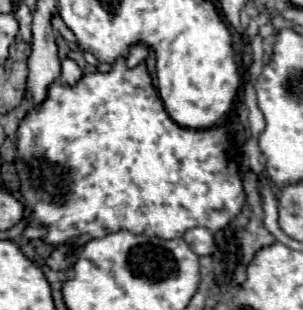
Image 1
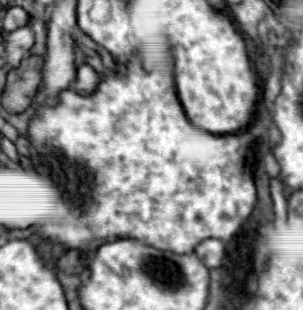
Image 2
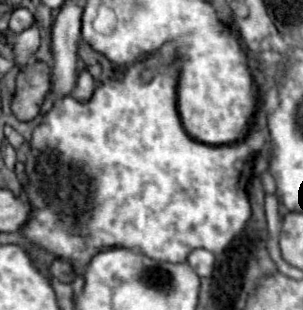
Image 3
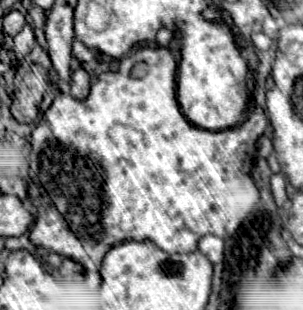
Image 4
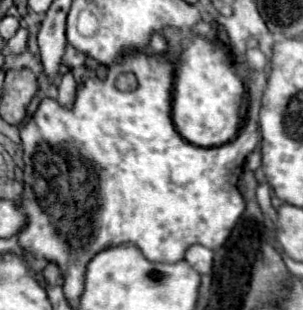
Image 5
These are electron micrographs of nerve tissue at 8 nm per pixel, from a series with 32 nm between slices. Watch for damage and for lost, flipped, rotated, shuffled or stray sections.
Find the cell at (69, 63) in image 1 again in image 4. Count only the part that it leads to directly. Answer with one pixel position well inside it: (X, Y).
(80, 83)

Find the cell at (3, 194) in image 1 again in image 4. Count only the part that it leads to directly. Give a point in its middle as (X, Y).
(5, 216)

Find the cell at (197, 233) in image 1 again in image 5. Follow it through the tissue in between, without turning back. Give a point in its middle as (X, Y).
(201, 258)

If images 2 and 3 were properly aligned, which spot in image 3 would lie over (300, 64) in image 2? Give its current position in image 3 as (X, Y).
(300, 81)

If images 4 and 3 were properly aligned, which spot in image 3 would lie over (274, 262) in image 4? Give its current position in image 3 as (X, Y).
(261, 279)

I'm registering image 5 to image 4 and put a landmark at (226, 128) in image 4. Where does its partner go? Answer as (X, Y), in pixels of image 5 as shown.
(218, 146)

